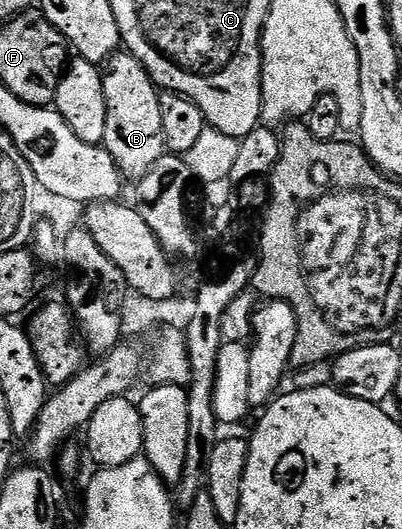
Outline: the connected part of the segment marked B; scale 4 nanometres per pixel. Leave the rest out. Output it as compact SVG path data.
M131 53L114 54L107 63L107 69L103 74L103 92L107 104L107 128L103 145L126 179L139 180L167 154L163 140L163 119L159 113L159 87L153 83L147 68L143 68L143 64L139 64L139 60L135 60Z

